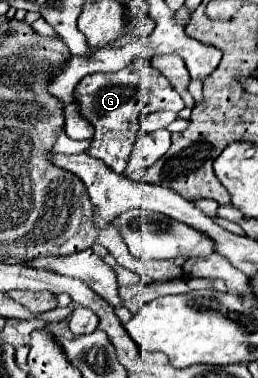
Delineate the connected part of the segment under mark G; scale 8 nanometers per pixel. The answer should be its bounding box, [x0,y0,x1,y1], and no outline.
[76,58,184,174]

